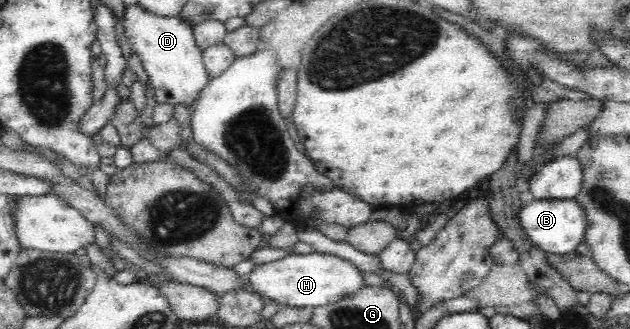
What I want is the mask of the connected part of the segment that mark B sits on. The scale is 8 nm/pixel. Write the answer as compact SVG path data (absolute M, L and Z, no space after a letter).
M527 199L518 210L516 219L526 234L527 240L546 253L565 255L574 251L585 238L586 214L574 199L536 200Z

